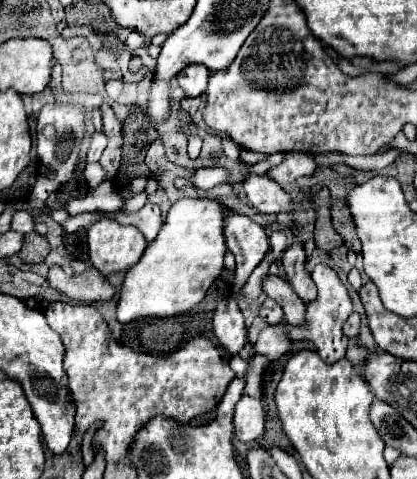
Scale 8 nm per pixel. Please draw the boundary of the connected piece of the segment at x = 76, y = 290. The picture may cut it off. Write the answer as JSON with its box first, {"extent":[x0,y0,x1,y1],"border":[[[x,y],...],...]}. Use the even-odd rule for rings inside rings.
{"extent":[47,265,115,301],"border":[[[53,265],[47,277],[49,285],[57,291],[69,295],[71,299],[79,301],[107,301],[115,295],[115,287],[101,275],[97,269],[87,269],[81,275],[65,275],[59,265]]]}

